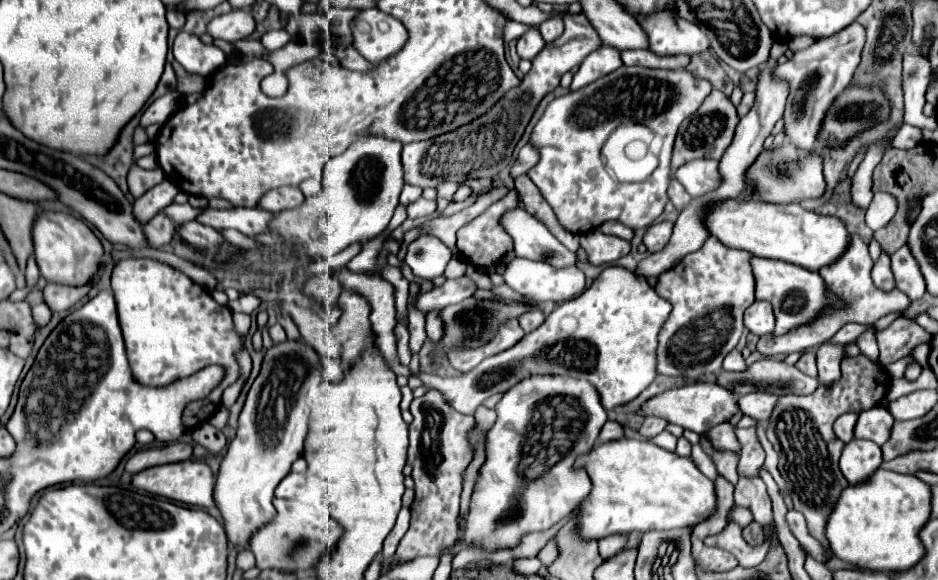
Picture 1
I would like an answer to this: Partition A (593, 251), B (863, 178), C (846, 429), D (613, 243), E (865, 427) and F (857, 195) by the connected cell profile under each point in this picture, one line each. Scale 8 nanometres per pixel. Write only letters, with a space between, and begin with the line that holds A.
A D
B F
C
E

